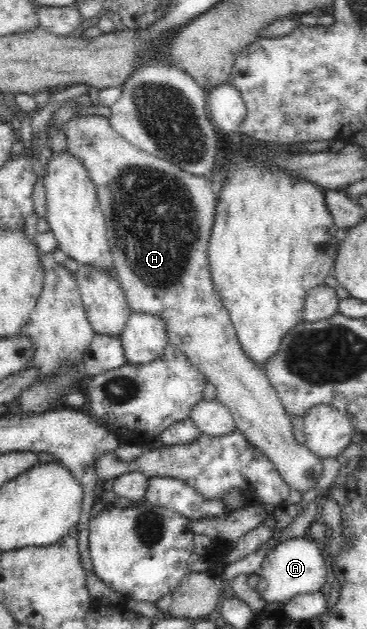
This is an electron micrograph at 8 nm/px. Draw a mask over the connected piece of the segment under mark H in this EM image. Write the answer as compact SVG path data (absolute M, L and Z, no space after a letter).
M90 111L83 113L82 115L76 114L74 118L62 125L61 132L65 133L67 137L68 144L66 150L71 153L71 155L74 155L77 159L81 160L81 163L89 172L89 175L97 188L100 207L104 214L104 221L107 227L106 237L108 238L109 252L111 252L114 262L114 272L120 281L120 286L123 288L131 311L137 313L152 313L164 321L164 324L167 327L167 340L169 340L169 344L178 347L183 351L189 358L189 361L205 376L206 381L215 386L216 399L229 409L231 415L234 417L236 427L243 432L243 435L251 445L255 446L259 451L262 451L263 454L271 460L274 469L279 473L279 476L285 480L285 484L289 486L290 490L295 489L297 492L301 492L302 495L307 491L315 489L317 481L321 479L321 475L324 471L321 458L315 455L305 444L299 443L295 439L291 418L289 417L287 410L283 407L282 401L279 399L275 388L269 383L266 371L261 368L261 366L255 364L251 358L245 356L245 352L241 350L227 309L223 308L223 302L221 302L221 298L219 298L219 294L213 285L208 261L208 247L213 225L215 223L215 213L217 211L219 197L215 194L215 191L213 191L211 180L209 180L208 176L196 176L192 173L183 171L183 169L179 169L175 164L155 157L154 155L131 145L131 143L123 139L119 133L111 127L110 119L101 115L95 115Z

